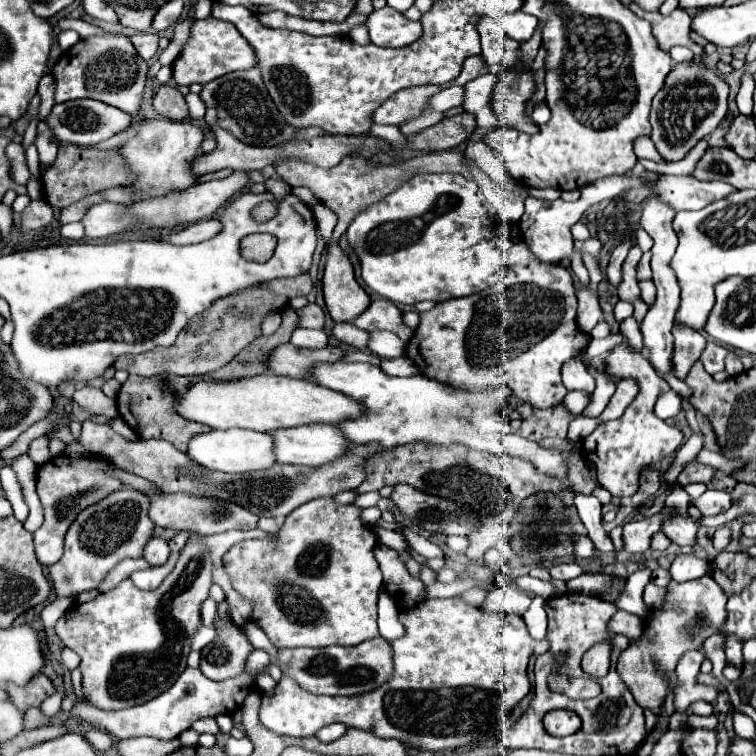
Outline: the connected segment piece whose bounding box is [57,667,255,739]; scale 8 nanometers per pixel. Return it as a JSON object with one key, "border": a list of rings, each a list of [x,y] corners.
{"border":[[[187,667],[165,693],[157,695],[155,699],[143,705],[121,709],[121,711],[101,711],[85,703],[75,703],[71,711],[61,710],[57,717],[63,721],[69,717],[81,717],[81,721],[91,723],[93,727],[101,727],[107,733],[115,735],[117,739],[133,739],[133,737],[143,737],[143,735],[149,735],[155,739],[173,739],[181,735],[185,729],[189,729],[191,723],[197,719],[217,717],[221,713],[231,715],[237,709],[241,709],[241,703],[247,697],[247,693],[253,689],[253,685],[255,685],[255,677],[247,673],[241,673],[239,677],[225,679],[225,681],[211,681],[199,669]]]}

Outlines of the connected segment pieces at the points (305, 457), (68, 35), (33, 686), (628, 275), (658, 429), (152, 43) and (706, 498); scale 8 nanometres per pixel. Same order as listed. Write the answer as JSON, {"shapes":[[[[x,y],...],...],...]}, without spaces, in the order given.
{"shapes":[[[[299,425],[269,431],[273,435],[273,453],[277,463],[317,467],[341,457],[349,441],[335,425]]],[[[65,29],[65,31],[61,31],[59,35],[57,35],[57,41],[59,41],[59,45],[61,45],[61,49],[63,51],[67,51],[69,47],[73,47],[75,43],[79,43],[79,33],[77,31],[73,31],[73,29]]],[[[35,675],[25,687],[17,687],[15,683],[9,683],[7,693],[9,693],[9,701],[19,711],[27,711],[29,707],[39,707],[43,699],[53,693],[53,683],[45,675]]],[[[631,247],[625,263],[623,263],[623,283],[619,285],[619,299],[627,301],[635,307],[633,317],[637,319],[637,323],[643,321],[643,317],[647,315],[649,307],[643,303],[641,299],[641,289],[639,289],[639,281],[637,281],[637,265],[641,259],[641,249],[639,247]]],[[[619,345],[611,351],[607,357],[607,373],[613,379],[637,379],[641,391],[635,397],[635,401],[629,405],[629,411],[623,413],[621,419],[607,421],[599,425],[585,441],[583,441],[583,453],[587,463],[597,471],[597,481],[615,497],[633,497],[639,491],[639,477],[641,471],[659,463],[663,457],[675,453],[679,445],[683,443],[683,433],[665,421],[657,419],[653,415],[653,405],[659,395],[667,393],[671,387],[657,377],[655,369],[643,353],[633,353],[627,345]]],[[[137,33],[131,37],[133,47],[137,49],[137,53],[149,61],[155,53],[157,53],[157,43],[159,43],[159,35],[157,33]]],[[[707,489],[699,499],[693,499],[693,505],[701,511],[701,515],[717,515],[727,511],[729,503],[729,493],[717,489]]]]}

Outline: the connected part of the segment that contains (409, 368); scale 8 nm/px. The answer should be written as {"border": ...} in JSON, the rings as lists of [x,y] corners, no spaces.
{"border":[[[408,358],[381,359],[381,369],[390,376],[410,377],[419,374],[418,367]]]}

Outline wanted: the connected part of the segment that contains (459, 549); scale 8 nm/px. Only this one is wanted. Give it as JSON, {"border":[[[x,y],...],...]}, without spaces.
{"border":[[[447,537],[447,545],[451,551],[455,553],[465,553],[465,549],[469,547],[469,539],[467,537]]]}

